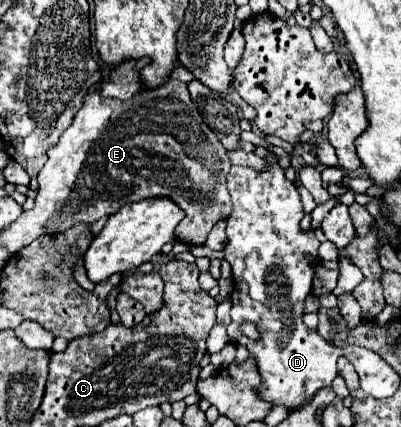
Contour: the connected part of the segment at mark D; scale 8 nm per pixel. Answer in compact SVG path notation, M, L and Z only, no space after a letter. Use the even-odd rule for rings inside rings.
M271 153L267 159L267 169L255 171L251 167L237 167L233 165L227 175L227 187L233 199L233 213L227 219L227 245L225 245L225 259L231 263L233 269L233 293L231 293L231 325L227 327L229 341L233 345L243 345L249 351L249 357L257 361L257 369L261 375L261 385L257 387L257 395L271 403L283 405L289 411L305 407L319 389L329 387L337 377L337 357L341 355L339 347L329 345L315 329L309 329L303 323L305 313L305 299L313 289L313 275L315 269L307 261L305 253L315 255L319 249L319 241L315 239L313 231L301 231L299 221L303 219L303 205L297 193L295 183L285 177L283 167L277 163L277 157ZM241 321L253 321L259 327L261 339L249 341L239 333Z

